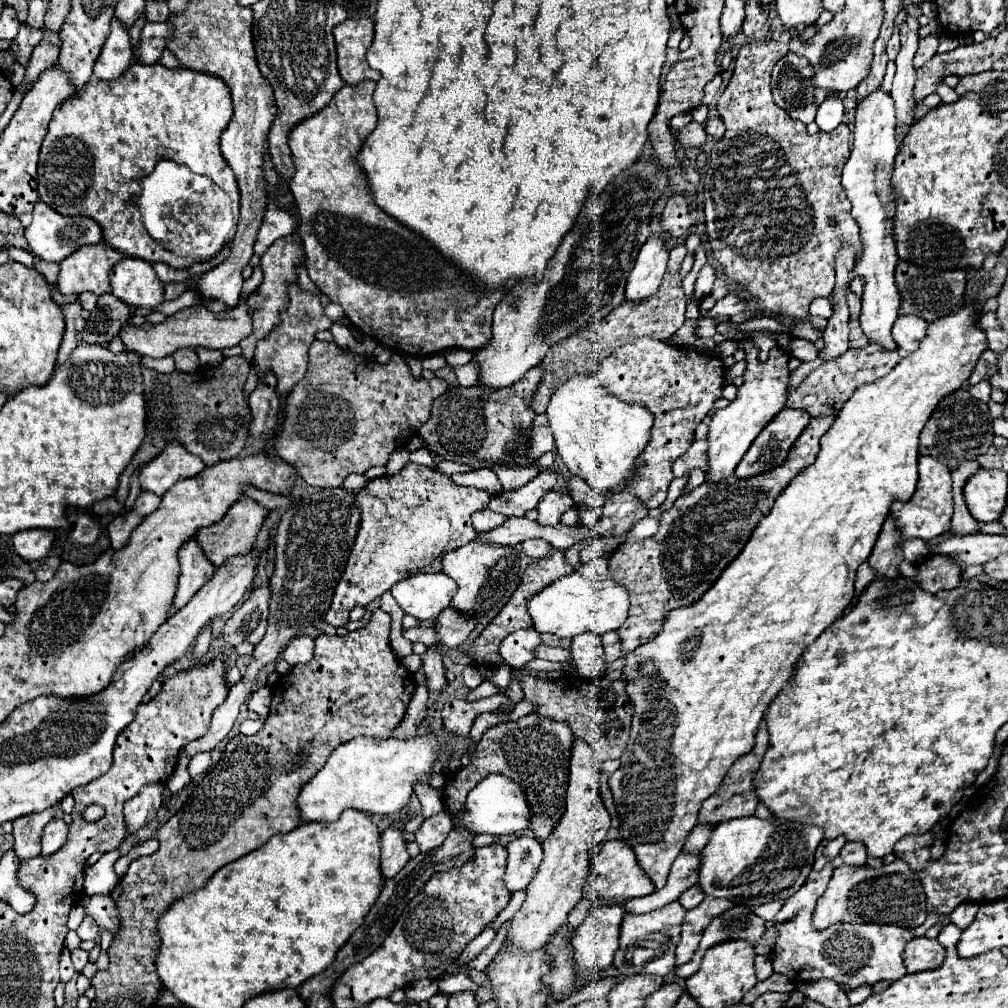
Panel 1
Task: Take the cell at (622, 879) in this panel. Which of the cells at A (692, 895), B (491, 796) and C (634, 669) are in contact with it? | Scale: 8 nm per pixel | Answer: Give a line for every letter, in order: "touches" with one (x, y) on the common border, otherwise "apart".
A: apart
B: apart
C: touches (638, 861)

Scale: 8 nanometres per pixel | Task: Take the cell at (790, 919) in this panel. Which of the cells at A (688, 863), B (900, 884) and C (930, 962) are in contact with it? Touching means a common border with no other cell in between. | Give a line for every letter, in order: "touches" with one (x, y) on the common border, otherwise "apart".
A: apart
B: touches (857, 923)
C: touches (902, 956)

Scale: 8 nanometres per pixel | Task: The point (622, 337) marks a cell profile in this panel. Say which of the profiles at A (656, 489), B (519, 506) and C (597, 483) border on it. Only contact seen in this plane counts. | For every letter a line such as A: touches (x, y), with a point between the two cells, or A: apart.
A: touches (626, 344)
B: apart
C: touches (565, 383)

